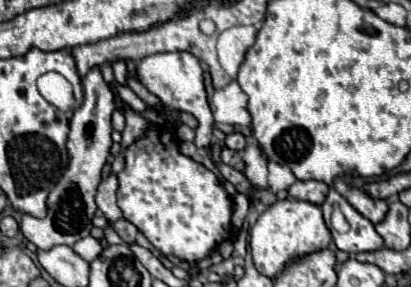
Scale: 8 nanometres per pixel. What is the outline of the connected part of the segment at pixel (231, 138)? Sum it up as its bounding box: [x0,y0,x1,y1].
[225,133,245,151]

